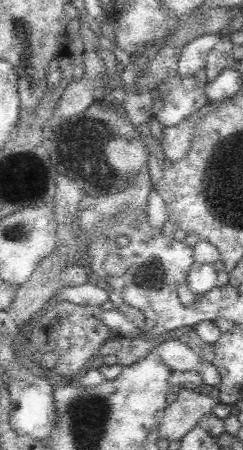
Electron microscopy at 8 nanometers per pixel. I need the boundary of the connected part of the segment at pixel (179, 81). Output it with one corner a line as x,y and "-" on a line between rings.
174,74
168,80
168,92
158,94
152,104
152,116
163,127
178,126
182,121
209,103
203,86
198,86
194,76
182,78

